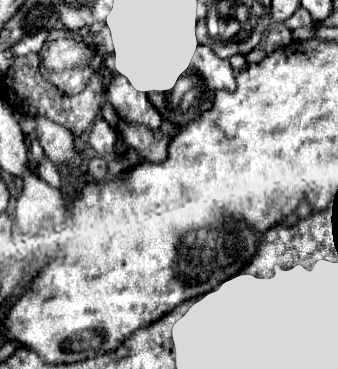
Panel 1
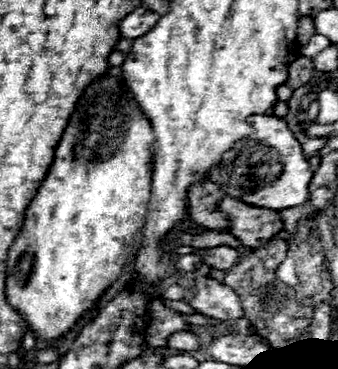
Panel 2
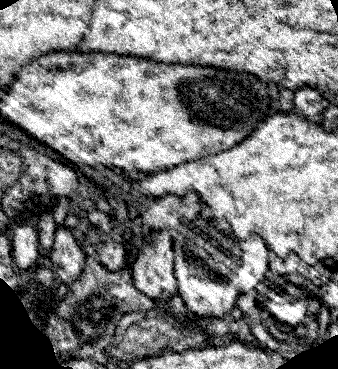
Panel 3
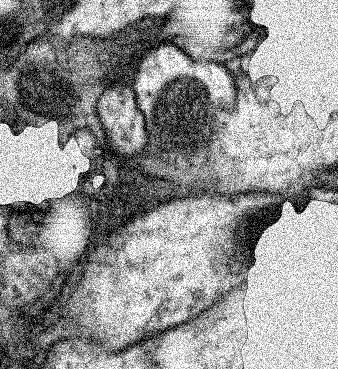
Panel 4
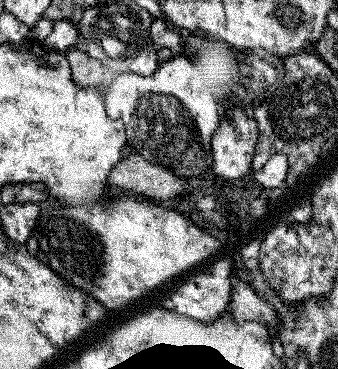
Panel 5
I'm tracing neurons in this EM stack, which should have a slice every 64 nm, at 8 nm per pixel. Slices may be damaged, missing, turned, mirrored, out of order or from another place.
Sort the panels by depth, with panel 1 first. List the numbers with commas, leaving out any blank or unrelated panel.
1, 2, 3, 4, 5

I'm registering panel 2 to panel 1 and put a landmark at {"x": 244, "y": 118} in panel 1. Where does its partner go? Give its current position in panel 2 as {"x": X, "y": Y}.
{"x": 225, "y": 112}

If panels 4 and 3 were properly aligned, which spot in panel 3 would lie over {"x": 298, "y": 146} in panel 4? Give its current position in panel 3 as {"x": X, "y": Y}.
{"x": 303, "y": 166}

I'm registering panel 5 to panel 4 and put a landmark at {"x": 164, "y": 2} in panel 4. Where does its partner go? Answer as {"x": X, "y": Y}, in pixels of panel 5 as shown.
{"x": 181, "y": 12}

